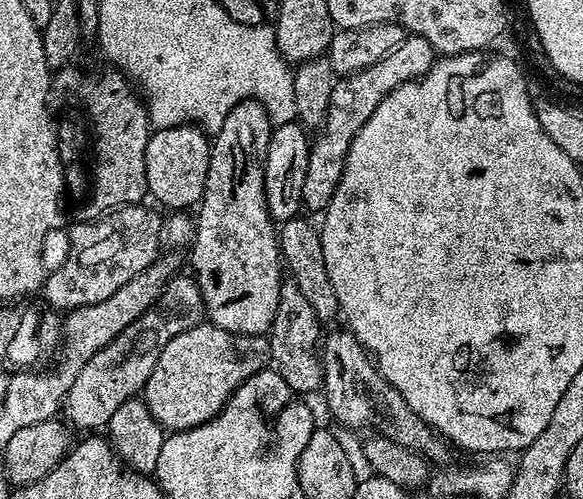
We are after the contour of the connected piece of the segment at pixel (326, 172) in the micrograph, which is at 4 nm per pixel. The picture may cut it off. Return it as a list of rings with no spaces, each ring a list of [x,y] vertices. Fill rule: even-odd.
[[[406,34],[403,45],[387,53],[383,61],[354,75],[338,78],[335,89],[331,89],[331,105],[327,109],[325,125],[316,132],[317,139],[315,135],[309,149],[307,177],[303,180],[303,207],[306,212],[324,212],[331,197],[335,197],[351,141],[355,141],[359,129],[367,125],[367,117],[379,109],[379,101],[383,101],[383,97],[387,97],[399,85],[409,83],[412,79],[422,79],[438,58],[439,52],[431,45],[431,41],[427,41],[427,37]]]

